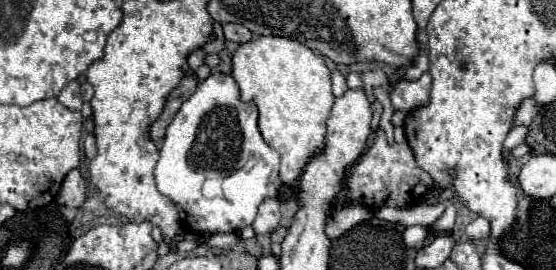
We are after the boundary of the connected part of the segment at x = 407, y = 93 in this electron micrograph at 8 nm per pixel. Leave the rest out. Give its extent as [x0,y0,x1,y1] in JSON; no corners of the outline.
[390,73,430,113]

